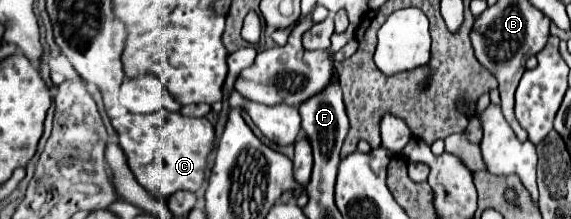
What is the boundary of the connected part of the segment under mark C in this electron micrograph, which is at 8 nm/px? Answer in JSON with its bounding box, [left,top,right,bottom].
[101,89,217,202]

